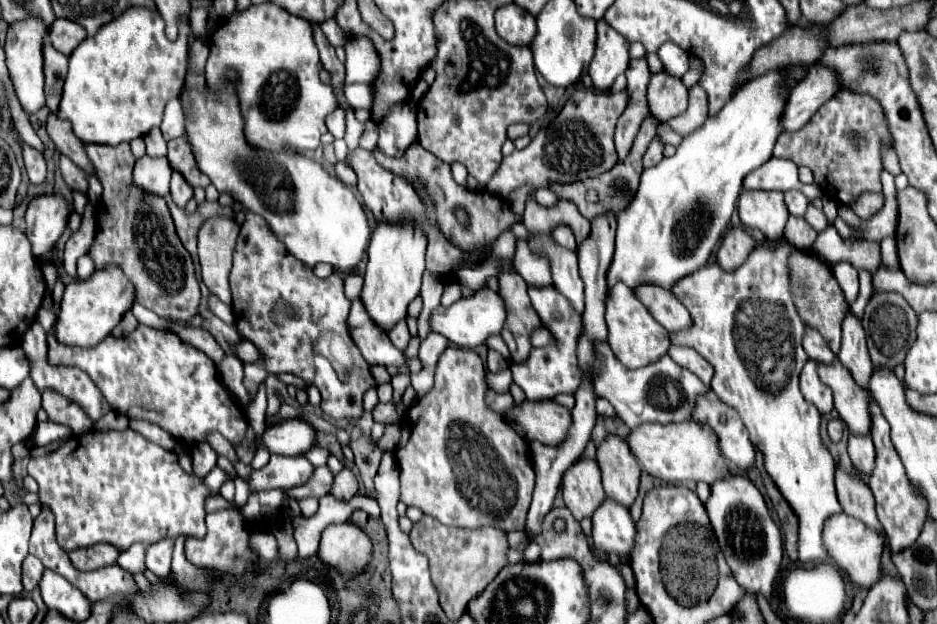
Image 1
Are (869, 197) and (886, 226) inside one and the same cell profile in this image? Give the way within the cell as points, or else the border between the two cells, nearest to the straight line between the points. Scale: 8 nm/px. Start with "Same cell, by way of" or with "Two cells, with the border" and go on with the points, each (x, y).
Two cells, with the border (847, 206), (861, 219), (871, 218), (884, 206), (885, 196), (882, 192)

